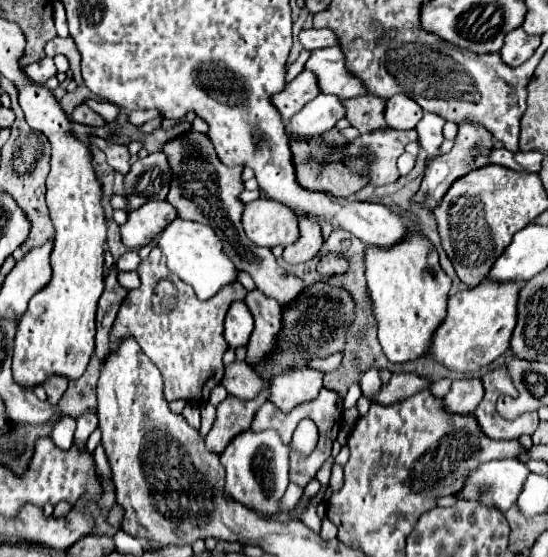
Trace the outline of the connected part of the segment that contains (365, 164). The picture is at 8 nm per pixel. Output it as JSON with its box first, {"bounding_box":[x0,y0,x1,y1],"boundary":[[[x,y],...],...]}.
{"bounding_box":[345,129,417,185],"boundary":[[[385,129],[385,131],[371,131],[369,135],[359,135],[357,139],[353,139],[345,151],[345,167],[349,167],[349,171],[357,173],[357,175],[365,175],[369,179],[371,185],[389,185],[395,183],[399,179],[399,171],[397,171],[397,159],[399,155],[405,151],[405,145],[417,141],[417,131],[409,129],[409,131],[397,131],[397,129]]]}

